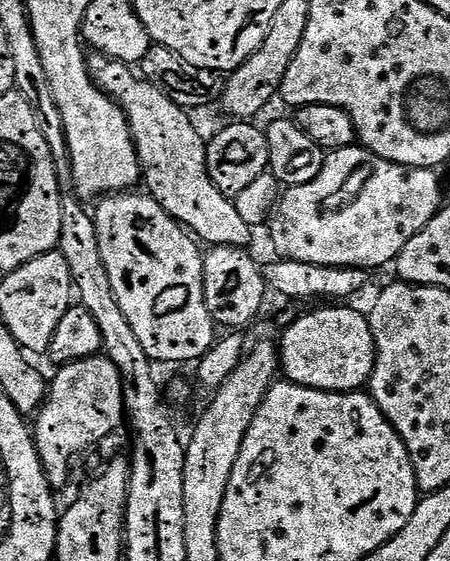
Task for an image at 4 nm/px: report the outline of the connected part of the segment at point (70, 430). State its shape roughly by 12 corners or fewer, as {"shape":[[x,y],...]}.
{"shape":[[106,356],[54,371],[34,415],[52,488],[124,425],[121,372]]}

